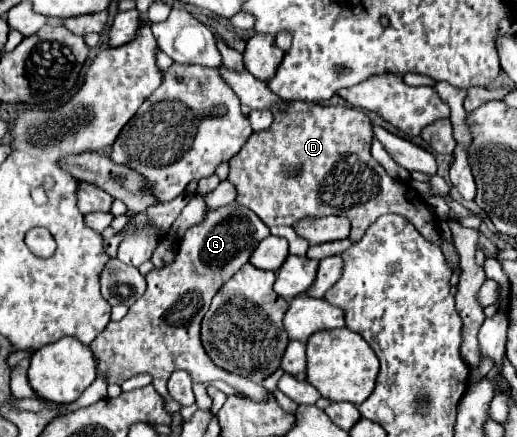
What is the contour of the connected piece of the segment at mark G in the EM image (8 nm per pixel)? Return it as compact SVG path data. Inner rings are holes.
M227 204L219 210L209 210L207 218L189 228L179 240L177 260L173 264L151 270L147 278L145 294L129 308L123 320L109 322L105 330L89 344L93 358L97 360L97 374L105 376L107 384L123 384L137 374L149 374L155 390L165 396L169 412L177 412L179 404L167 394L167 380L173 372L185 370L193 380L223 380L235 390L263 400L269 396L261 384L253 384L243 376L225 372L209 360L201 344L201 320L209 310L211 298L217 290L249 260L253 246L269 236L269 228L259 216L239 204Z

